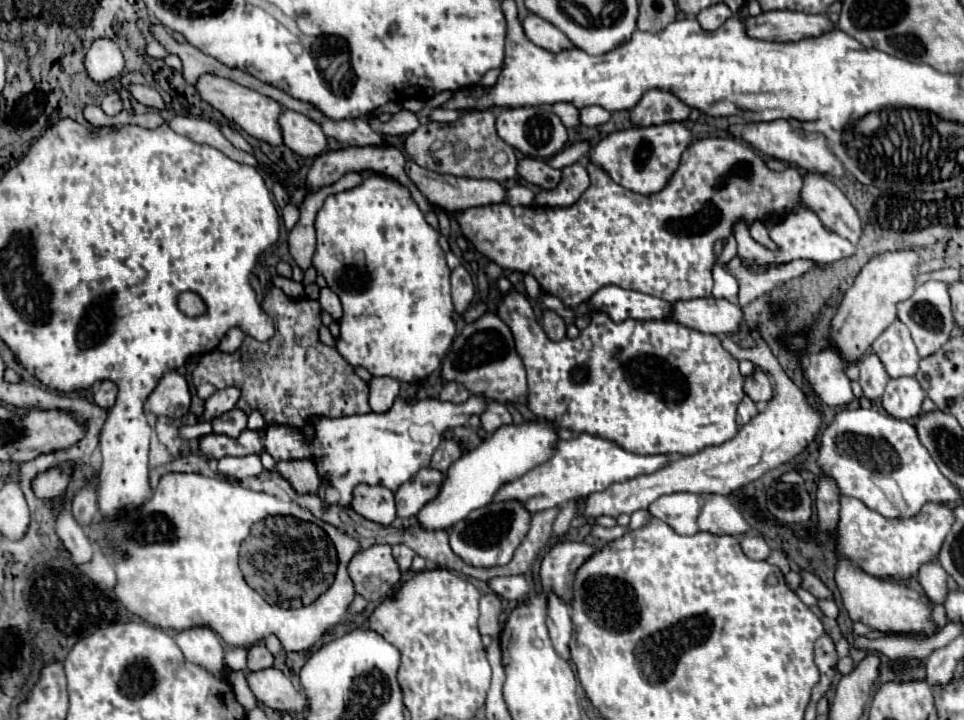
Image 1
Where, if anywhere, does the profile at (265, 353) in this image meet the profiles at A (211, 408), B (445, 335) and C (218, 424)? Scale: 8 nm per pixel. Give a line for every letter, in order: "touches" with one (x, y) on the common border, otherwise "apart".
A: touches (227, 387)
B: touches (343, 357)
C: touches (242, 410)

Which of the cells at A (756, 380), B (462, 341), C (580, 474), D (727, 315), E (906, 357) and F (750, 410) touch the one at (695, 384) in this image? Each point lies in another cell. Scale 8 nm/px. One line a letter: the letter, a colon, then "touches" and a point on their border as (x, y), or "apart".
A: touches (743, 385)
B: touches (521, 360)
C: touches (622, 446)
D: touches (694, 328)
E: apart
F: touches (736, 411)

